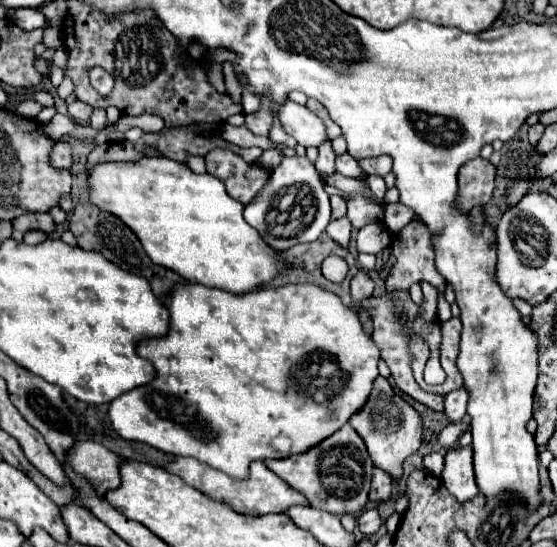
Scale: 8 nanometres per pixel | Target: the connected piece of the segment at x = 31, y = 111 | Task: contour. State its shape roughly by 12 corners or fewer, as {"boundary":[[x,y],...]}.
{"boundary":[[28,99],[18,105],[16,113],[34,119],[44,105]]}

